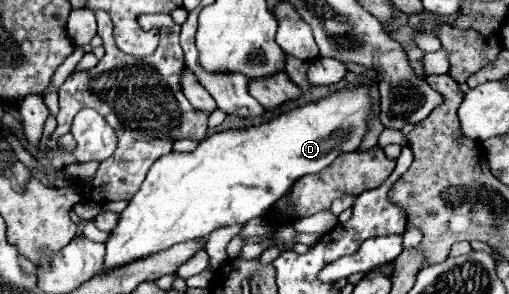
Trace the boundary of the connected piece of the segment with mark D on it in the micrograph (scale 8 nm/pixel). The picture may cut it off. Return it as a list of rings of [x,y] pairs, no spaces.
[[[358,85],[320,103],[286,111],[258,127],[214,133],[192,153],[162,155],[110,231],[102,273],[176,243],[208,237],[218,227],[244,225],[254,217],[264,217],[300,177],[322,171],[340,153],[356,151],[368,131],[368,115],[370,89]]]

